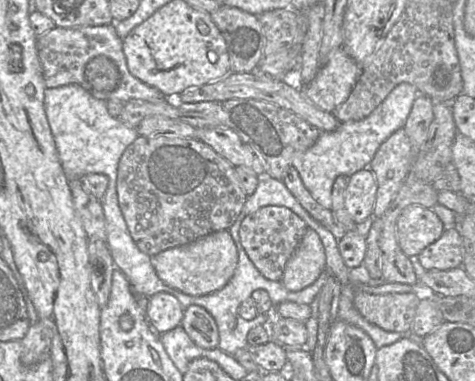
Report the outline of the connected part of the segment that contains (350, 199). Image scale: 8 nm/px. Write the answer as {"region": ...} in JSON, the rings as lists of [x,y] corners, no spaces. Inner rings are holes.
{"region":[[[364,168],[348,177],[344,191],[345,209],[357,227],[366,227],[373,218],[377,181],[370,168]]]}

